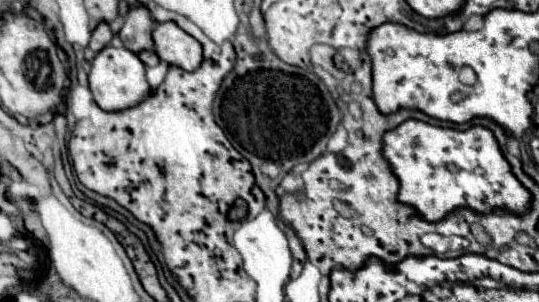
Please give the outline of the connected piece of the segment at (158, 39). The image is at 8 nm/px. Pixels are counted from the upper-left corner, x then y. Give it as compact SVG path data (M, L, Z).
M159 23L153 29L155 53L167 65L175 65L183 71L195 71L203 61L203 49L199 41L183 33L175 23Z

